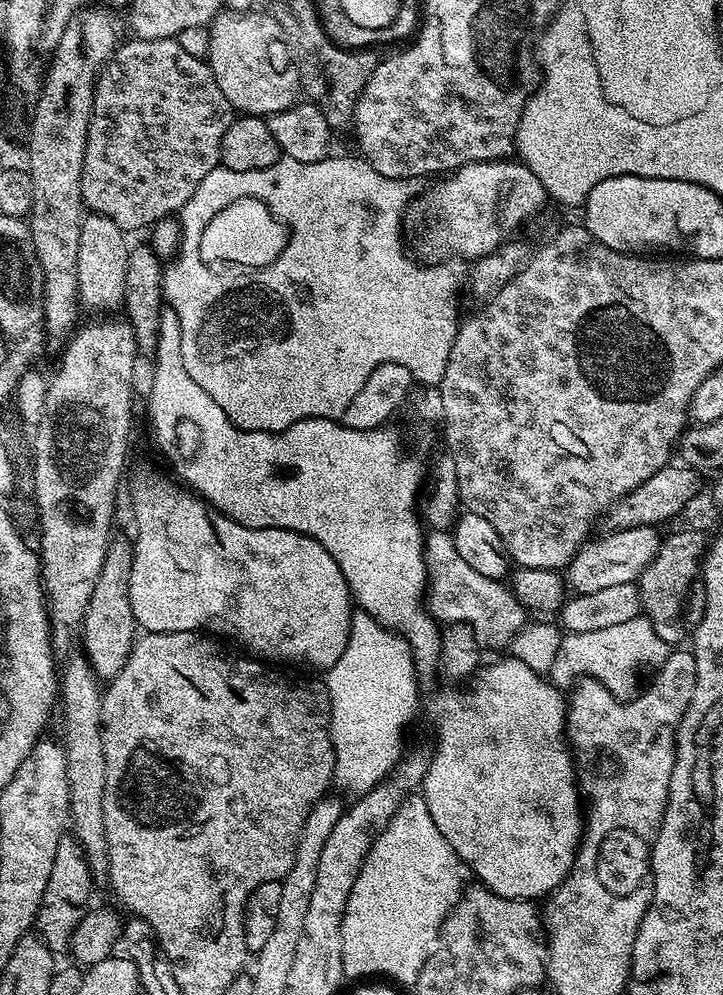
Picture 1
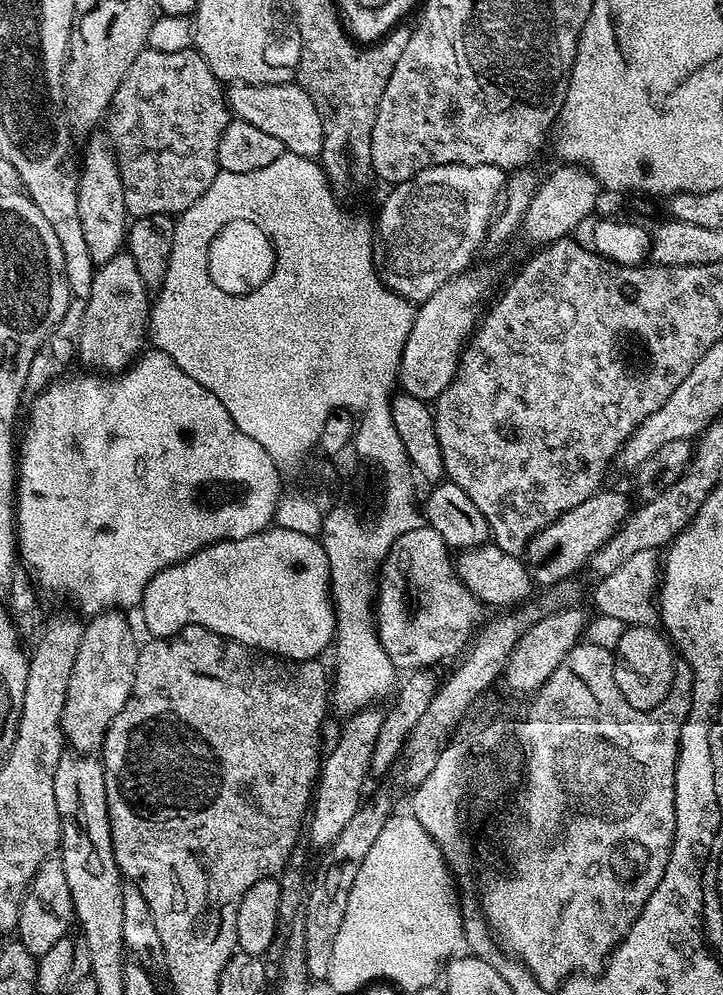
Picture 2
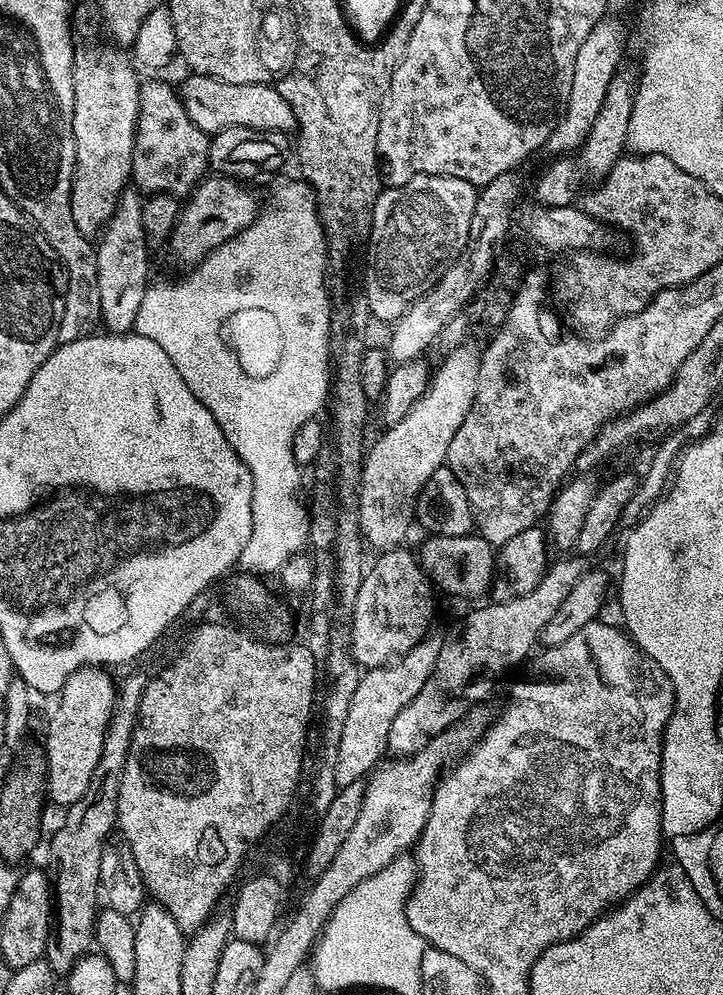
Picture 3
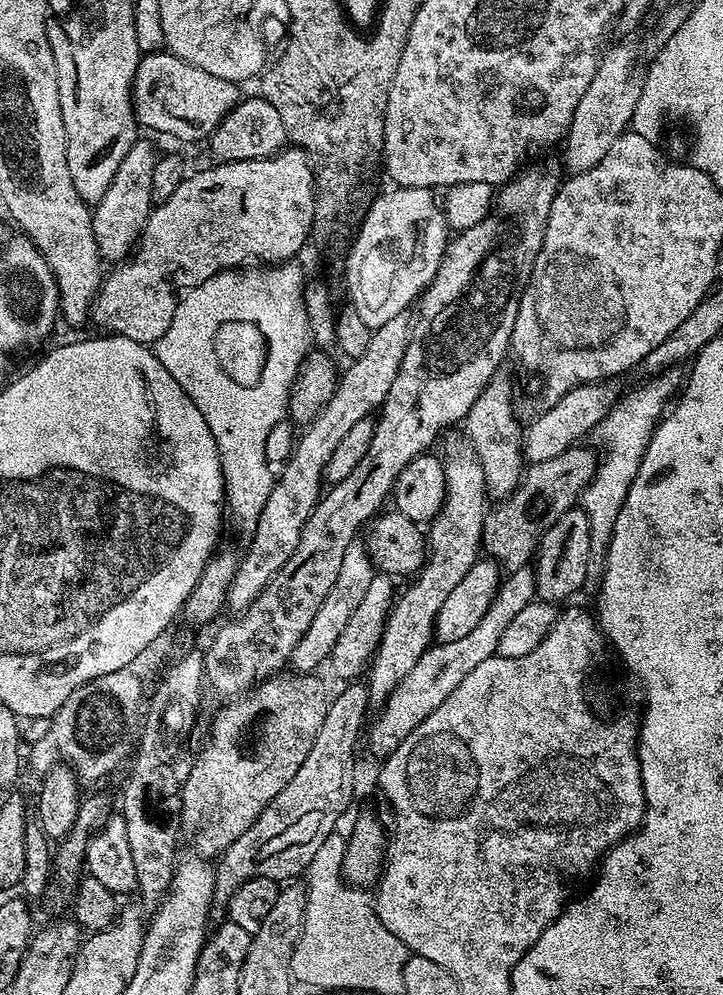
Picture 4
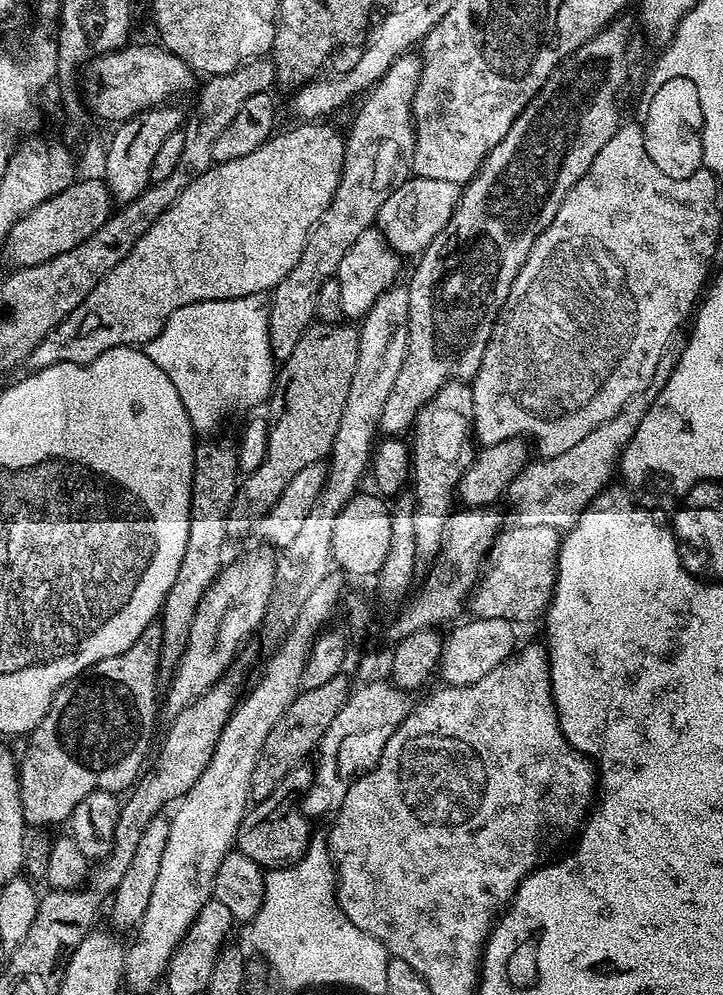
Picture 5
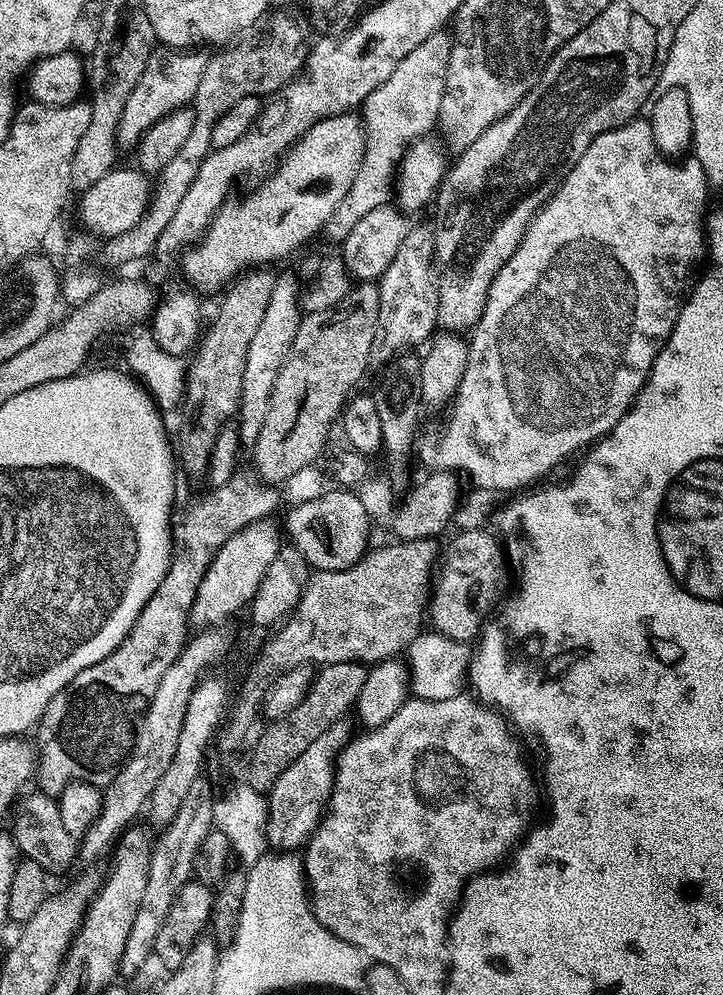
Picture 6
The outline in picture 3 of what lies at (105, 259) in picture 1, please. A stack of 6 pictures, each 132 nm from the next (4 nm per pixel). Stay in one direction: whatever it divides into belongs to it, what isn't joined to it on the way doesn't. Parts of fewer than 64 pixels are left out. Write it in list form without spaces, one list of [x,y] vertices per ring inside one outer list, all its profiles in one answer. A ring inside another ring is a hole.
[[[77,7],[74,12],[75,35],[79,37],[79,39],[81,36],[84,41],[82,41],[81,44],[79,41],[79,43],[75,45],[76,53],[74,54],[74,62],[72,63],[72,77],[74,78],[74,150],[76,151],[76,173],[72,176],[70,214],[74,214],[74,226],[78,226],[80,233],[86,237],[92,238],[103,229],[105,224],[107,224],[109,218],[114,214],[114,210],[120,204],[121,194],[125,192],[130,184],[130,177],[132,174],[132,155],[134,154],[134,138],[136,137],[136,119],[138,118],[138,110],[140,109],[140,85],[142,80],[141,77],[136,77],[137,69],[134,67],[133,61],[130,59],[127,51],[121,50],[116,46],[111,46],[106,42],[105,44],[99,44],[99,42],[95,40],[96,28],[98,32],[98,16],[91,7],[88,8]]]

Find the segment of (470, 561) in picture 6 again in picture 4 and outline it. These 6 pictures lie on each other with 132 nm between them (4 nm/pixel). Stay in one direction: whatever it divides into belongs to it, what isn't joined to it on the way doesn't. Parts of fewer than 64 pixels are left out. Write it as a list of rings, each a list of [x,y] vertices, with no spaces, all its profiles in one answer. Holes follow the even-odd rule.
[[[580,506],[572,508],[566,514],[558,518],[554,526],[548,527],[543,534],[542,539],[537,545],[537,551],[534,558],[534,571],[536,574],[536,593],[537,597],[543,602],[555,604],[563,603],[562,600],[568,599],[572,594],[579,592],[584,588],[586,565],[588,561],[591,542],[591,524],[589,517]]]

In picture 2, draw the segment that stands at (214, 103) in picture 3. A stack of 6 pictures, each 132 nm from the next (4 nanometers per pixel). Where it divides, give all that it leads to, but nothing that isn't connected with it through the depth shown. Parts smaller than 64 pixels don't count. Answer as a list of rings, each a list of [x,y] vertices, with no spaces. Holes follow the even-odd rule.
[[[278,83],[268,85],[232,84],[227,89],[226,99],[229,113],[242,122],[250,122],[278,138],[286,152],[299,156],[319,157],[322,150],[322,118],[318,114],[318,106],[310,98],[310,94],[300,87],[299,83]]]

